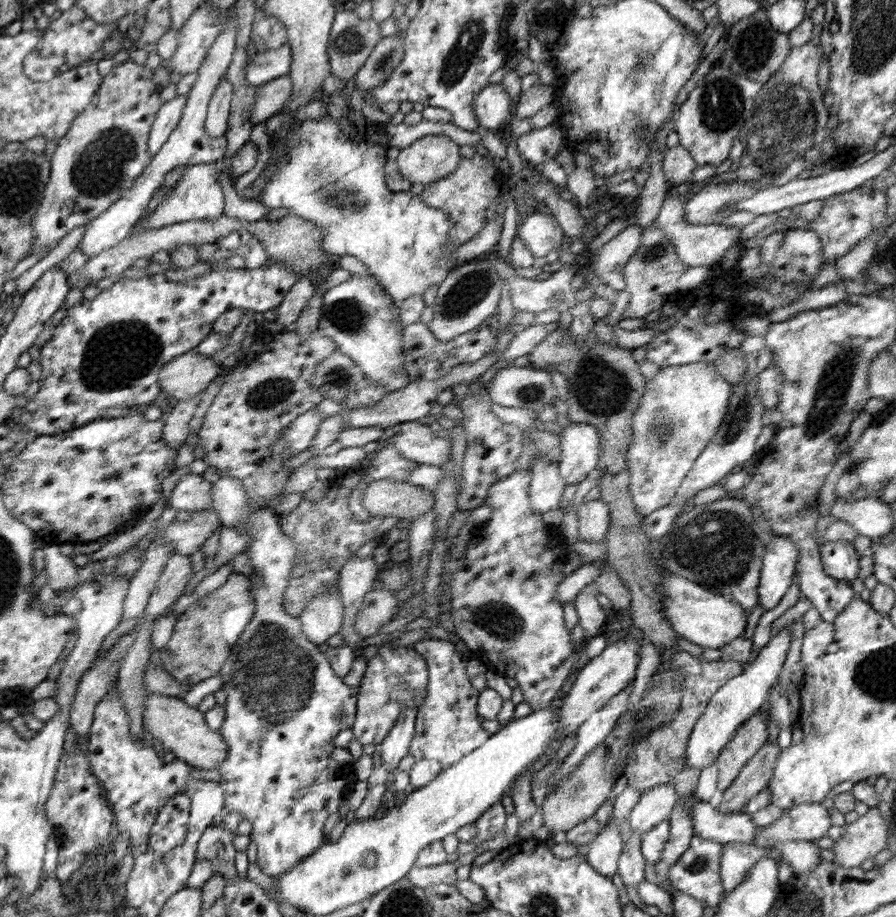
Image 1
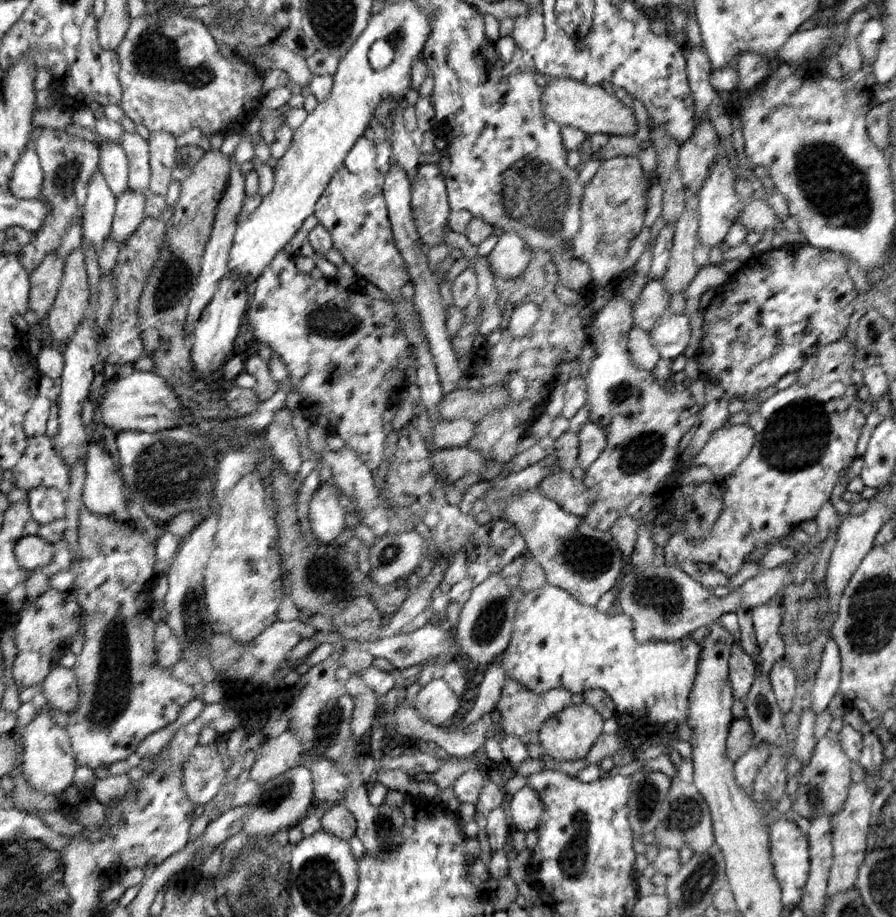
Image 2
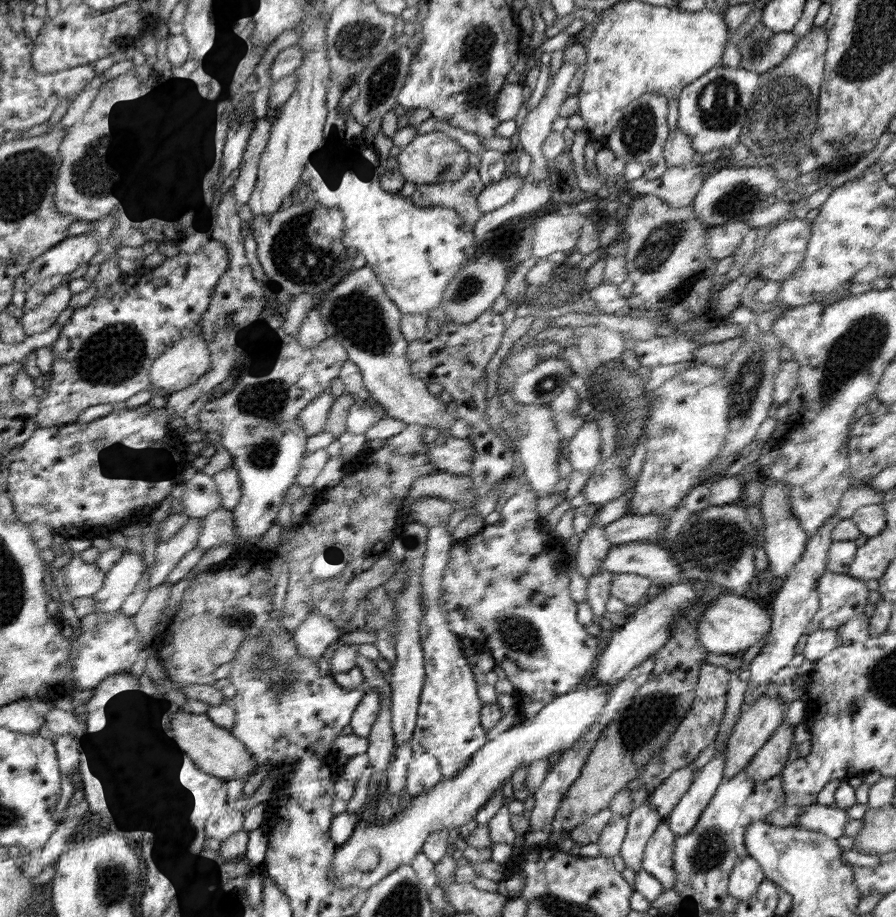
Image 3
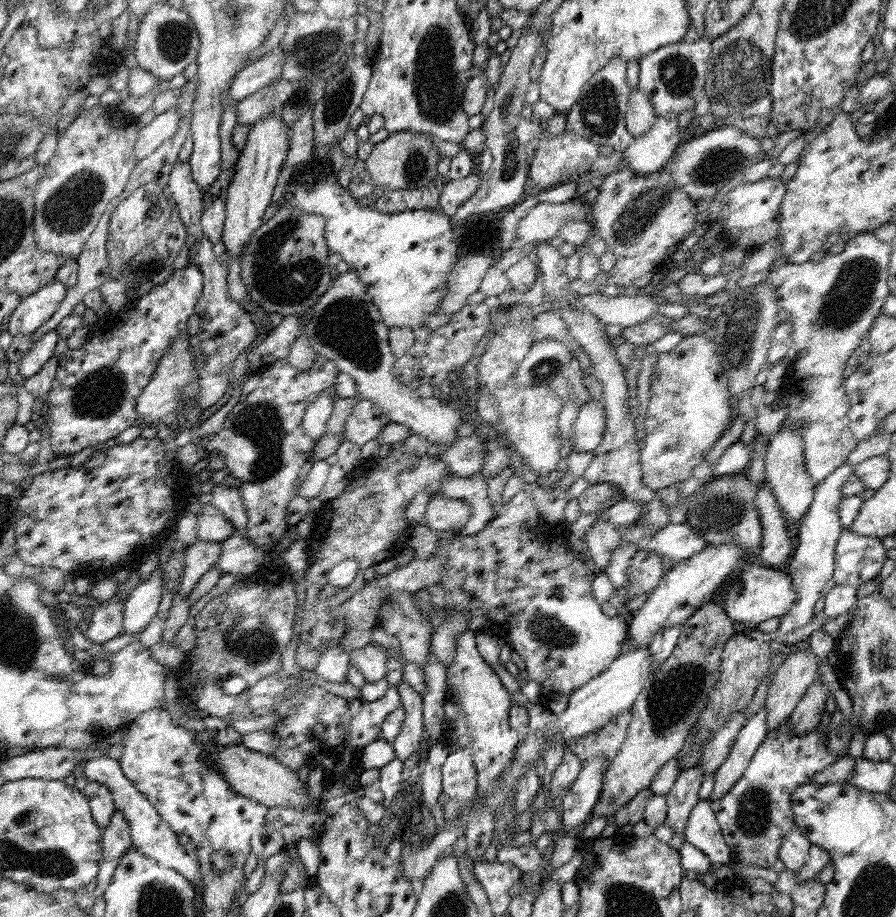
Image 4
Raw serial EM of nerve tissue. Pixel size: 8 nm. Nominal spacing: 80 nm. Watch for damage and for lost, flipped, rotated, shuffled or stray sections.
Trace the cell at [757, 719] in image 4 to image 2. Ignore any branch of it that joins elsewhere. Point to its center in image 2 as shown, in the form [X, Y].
[98, 207]

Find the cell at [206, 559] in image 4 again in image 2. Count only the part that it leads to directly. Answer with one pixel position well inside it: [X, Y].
[681, 268]

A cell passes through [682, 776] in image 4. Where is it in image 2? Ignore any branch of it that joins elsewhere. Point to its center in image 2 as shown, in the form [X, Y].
[135, 147]

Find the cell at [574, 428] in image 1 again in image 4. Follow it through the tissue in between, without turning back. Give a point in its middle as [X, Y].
[589, 429]

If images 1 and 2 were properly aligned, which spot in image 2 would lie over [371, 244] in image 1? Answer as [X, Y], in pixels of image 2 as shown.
[596, 632]

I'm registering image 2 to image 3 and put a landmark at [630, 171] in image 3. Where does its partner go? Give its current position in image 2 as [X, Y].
[380, 792]

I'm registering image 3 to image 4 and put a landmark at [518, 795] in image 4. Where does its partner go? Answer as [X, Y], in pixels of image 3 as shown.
[480, 801]

